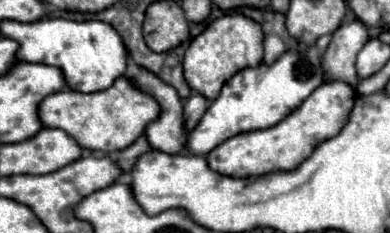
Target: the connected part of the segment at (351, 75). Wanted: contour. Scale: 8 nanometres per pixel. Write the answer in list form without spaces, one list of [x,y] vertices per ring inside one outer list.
[[[354,19],[350,23],[342,23],[334,35],[332,41],[324,53],[322,67],[326,69],[328,79],[340,79],[350,85],[358,81],[354,63],[356,55],[362,51],[362,47],[370,41],[368,29],[362,21]]]

